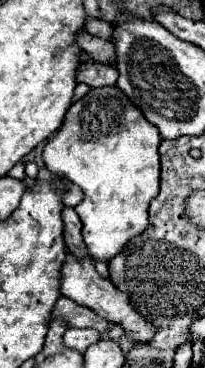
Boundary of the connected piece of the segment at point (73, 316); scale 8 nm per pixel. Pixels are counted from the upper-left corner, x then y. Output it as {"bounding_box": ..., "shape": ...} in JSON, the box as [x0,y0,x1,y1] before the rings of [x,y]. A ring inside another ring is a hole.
{"bounding_box":[52,296,108,334],"shape":[[[62,296],[52,312],[52,318],[64,318],[70,328],[94,328],[100,334],[108,330],[108,320],[98,316],[94,310],[76,304],[74,300]]]}

